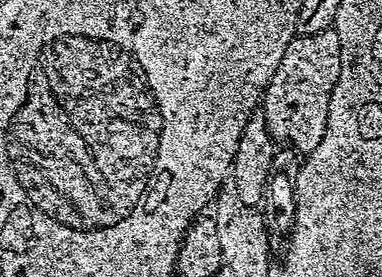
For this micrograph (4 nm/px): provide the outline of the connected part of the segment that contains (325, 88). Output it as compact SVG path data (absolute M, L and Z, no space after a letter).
M331 28L323 32L293 37L291 44L287 44L287 52L283 52L283 60L279 60L279 68L275 68L275 76L271 76L267 84L264 98L259 103L259 113L265 117L265 123L274 143L286 142L298 150L298 155L304 156L316 148L319 140L323 140L323 132L327 132L327 112L331 104L331 92L335 88L335 80L339 80L340 67L339 38Z

